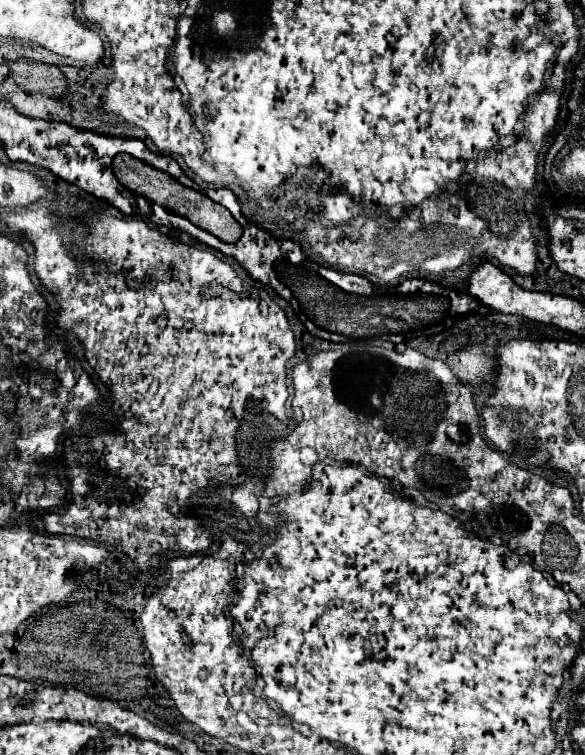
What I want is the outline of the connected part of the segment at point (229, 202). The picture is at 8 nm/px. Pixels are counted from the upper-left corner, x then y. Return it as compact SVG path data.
M213 189L213 201L219 203L219 205L223 205L223 207L227 207L227 209L231 211L231 215L233 215L243 227L247 225L243 213L241 213L241 207L239 207L239 201L237 201L237 197L235 197L235 193L233 193L231 189Z

